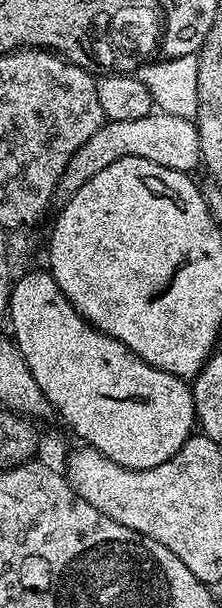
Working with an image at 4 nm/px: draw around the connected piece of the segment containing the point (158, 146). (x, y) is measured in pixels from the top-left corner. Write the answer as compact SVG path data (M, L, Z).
M154 111L142 119L105 120L104 125L98 127L98 131L94 131L94 135L72 156L60 180L59 192L64 195L76 193L82 183L94 179L98 171L110 167L110 163L118 163L118 159L123 157L150 159L150 163L170 167L179 173L191 174L192 168L199 166L202 161L200 133L196 130L196 122L190 117L159 111Z

